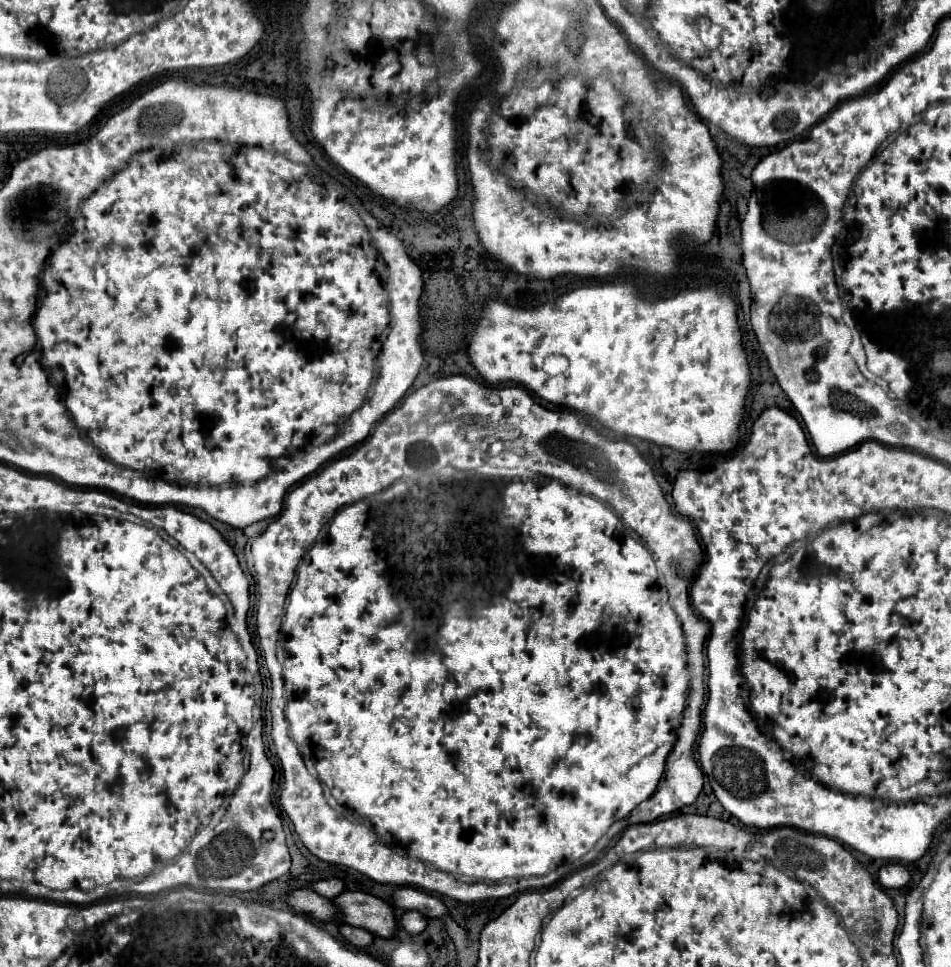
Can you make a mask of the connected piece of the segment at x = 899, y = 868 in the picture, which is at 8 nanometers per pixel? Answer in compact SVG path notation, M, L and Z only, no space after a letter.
M887 863L877 873L877 881L885 889L901 889L909 883L909 879L911 879L909 871L899 863Z

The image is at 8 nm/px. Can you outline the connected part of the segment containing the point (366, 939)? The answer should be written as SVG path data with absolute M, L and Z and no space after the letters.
M339 925L339 933L347 943L355 945L357 949L365 949L373 943L373 935L365 929L357 929L357 927L351 927L351 925Z

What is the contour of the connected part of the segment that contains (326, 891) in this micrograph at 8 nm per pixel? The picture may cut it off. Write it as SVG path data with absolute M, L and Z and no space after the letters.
M321 879L321 881L313 883L311 889L313 889L315 893L319 893L321 897L335 899L337 895L341 895L341 891L343 891L345 887L343 887L343 881L341 881L341 879Z

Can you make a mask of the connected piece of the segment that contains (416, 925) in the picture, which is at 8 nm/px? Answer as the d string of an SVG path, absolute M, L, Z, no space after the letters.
M405 911L399 923L409 935L417 935L427 927L427 919L419 911Z

